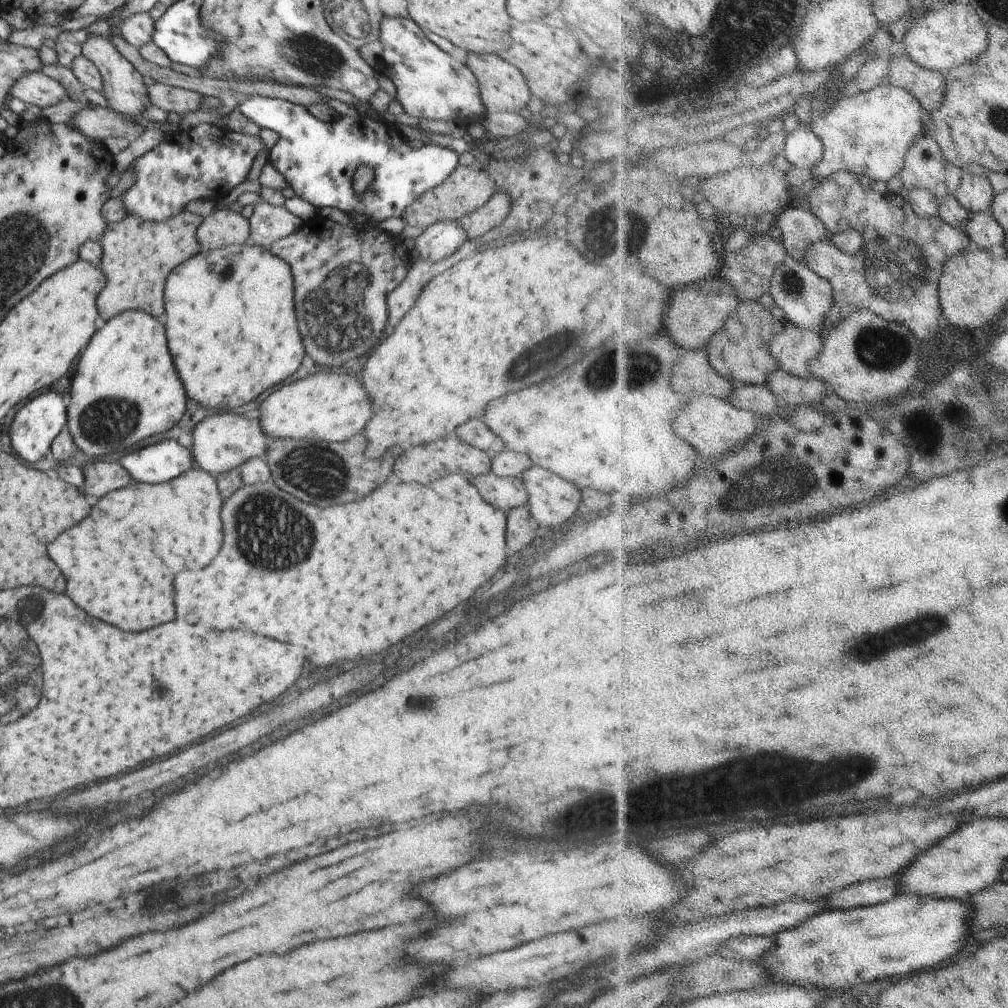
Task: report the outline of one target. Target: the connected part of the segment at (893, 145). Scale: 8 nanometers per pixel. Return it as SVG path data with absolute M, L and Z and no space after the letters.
M887 83L872 91L841 99L830 112L817 116L812 124L813 132L820 136L825 145L824 159L813 169L813 178L823 181L836 172L849 171L869 177L873 181L888 183L895 176L901 176L907 163L908 152L926 135L926 126L922 122L924 110L922 102L912 90Z

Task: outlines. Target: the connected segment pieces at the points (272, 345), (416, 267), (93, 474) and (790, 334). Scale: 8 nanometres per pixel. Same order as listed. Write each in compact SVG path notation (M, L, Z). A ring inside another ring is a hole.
M247 242L200 252L176 268L166 280L168 348L188 398L208 408L232 410L288 380L304 358L304 344L294 312L291 266L262 246Z
M469 239L455 254L450 258L440 260L439 262L431 262L423 260L419 257L411 258L407 275L392 292L387 294L388 303L388 324L394 326L404 312L408 312L410 306L414 306L416 298L420 296L423 286L428 284L432 277L442 274L454 264L458 264L472 252L476 252L478 241Z
M98 458L84 466L83 474L84 492L86 492L86 496L94 496L94 498L100 498L100 496L108 494L110 490L130 484L130 474L118 460L106 462L106 460Z
M787 322L786 328L772 340L772 354L782 368L801 377L814 377L811 360L824 350L825 333Z

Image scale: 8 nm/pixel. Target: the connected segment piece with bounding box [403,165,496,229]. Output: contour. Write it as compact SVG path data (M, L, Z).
M459 165L447 180L431 191L424 192L418 200L414 200L403 220L412 227L423 229L444 219L462 221L466 216L480 209L496 193L496 181L478 167Z

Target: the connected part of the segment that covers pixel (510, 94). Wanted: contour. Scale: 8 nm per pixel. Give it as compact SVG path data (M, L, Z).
M467 52L466 67L474 74L479 85L481 102L487 113L520 113L531 99L527 81L523 73L498 54L472 54Z

